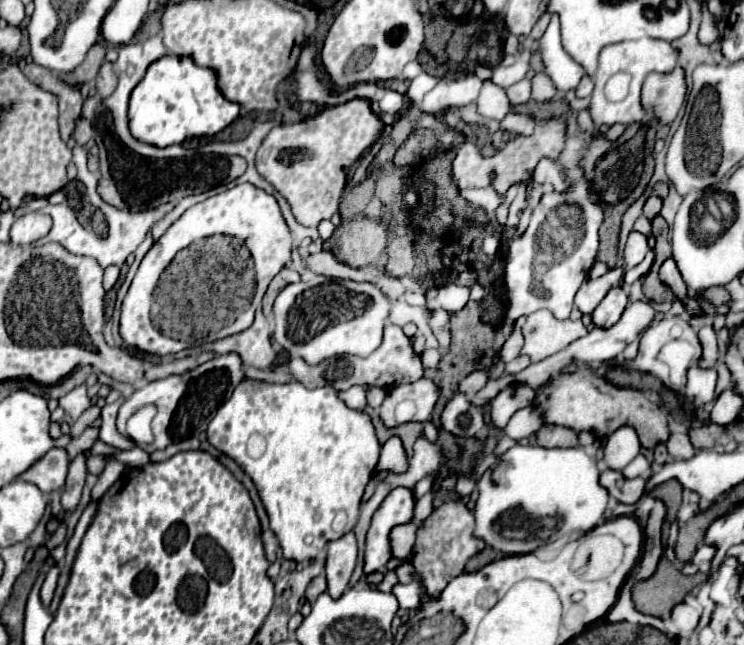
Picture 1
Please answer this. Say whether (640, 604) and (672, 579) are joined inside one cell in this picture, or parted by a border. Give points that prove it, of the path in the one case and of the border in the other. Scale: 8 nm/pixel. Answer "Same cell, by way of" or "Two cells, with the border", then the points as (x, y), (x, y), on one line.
Same cell, by way of (656, 593)

